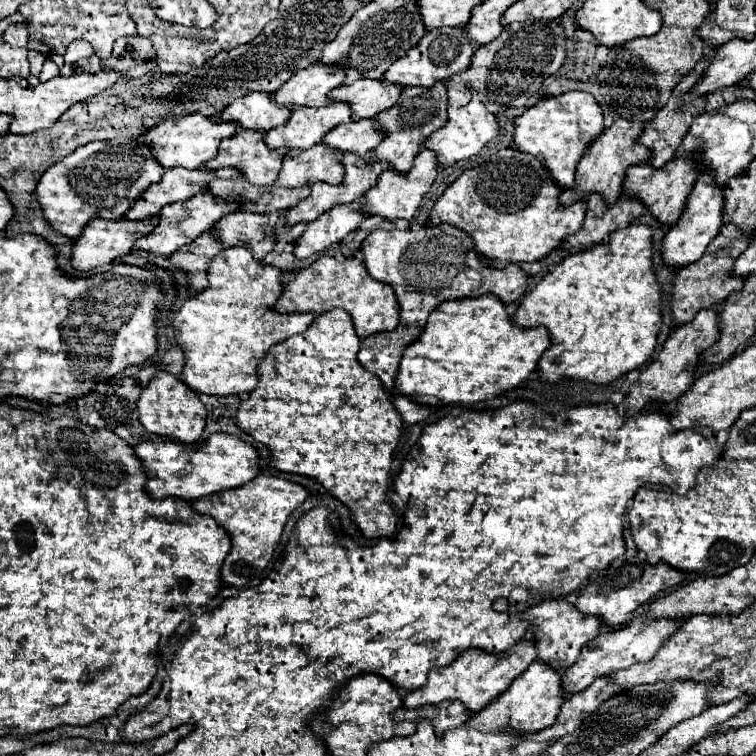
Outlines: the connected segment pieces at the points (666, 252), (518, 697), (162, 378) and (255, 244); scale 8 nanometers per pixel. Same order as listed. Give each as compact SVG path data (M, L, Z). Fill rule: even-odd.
M705 172L699 176L699 180L695 182L685 210L681 214L681 218L677 220L675 226L669 228L669 232L663 238L663 246L661 246L661 260L665 266L671 268L683 268L687 264L691 264L693 260L699 260L701 254L705 252L707 244L717 236L717 232L723 226L723 190L719 190L713 184L713 174Z
M533 662L529 670L525 670L501 698L495 698L491 706L473 714L465 724L473 726L475 730L501 730L501 726L509 726L509 730L525 730L525 732L539 732L547 726L553 726L559 714L559 706L567 694L561 688L561 676L545 666L543 662Z
M159 370L153 376L153 380L147 384L147 388L141 392L137 400L137 410L139 410L139 420L147 432L157 436L167 436L183 444L193 444L201 438L207 418L207 410L199 400L199 396L189 386L185 386L177 376L167 374L163 370Z
M245 210L231 212L213 226L211 234L223 244L223 248L229 246L247 246L253 252L253 258L263 260L265 254L269 254L275 246L275 234L273 228L269 228L265 214L253 214Z

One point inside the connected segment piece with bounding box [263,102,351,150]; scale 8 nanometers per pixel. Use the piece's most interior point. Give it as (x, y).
(306, 127)

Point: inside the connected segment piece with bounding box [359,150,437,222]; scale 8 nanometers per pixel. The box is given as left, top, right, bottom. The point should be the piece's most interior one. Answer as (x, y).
(395, 195)

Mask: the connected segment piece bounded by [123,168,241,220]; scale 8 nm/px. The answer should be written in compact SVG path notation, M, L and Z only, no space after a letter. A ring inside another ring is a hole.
M169 168L161 176L161 182L149 186L141 198L125 212L123 218L129 220L145 220L151 216L157 216L161 212L161 206L173 204L173 202L185 202L193 198L195 194L201 194L205 190L205 182L213 178L241 178L239 170L235 168L221 168L221 170L185 170L185 168Z

